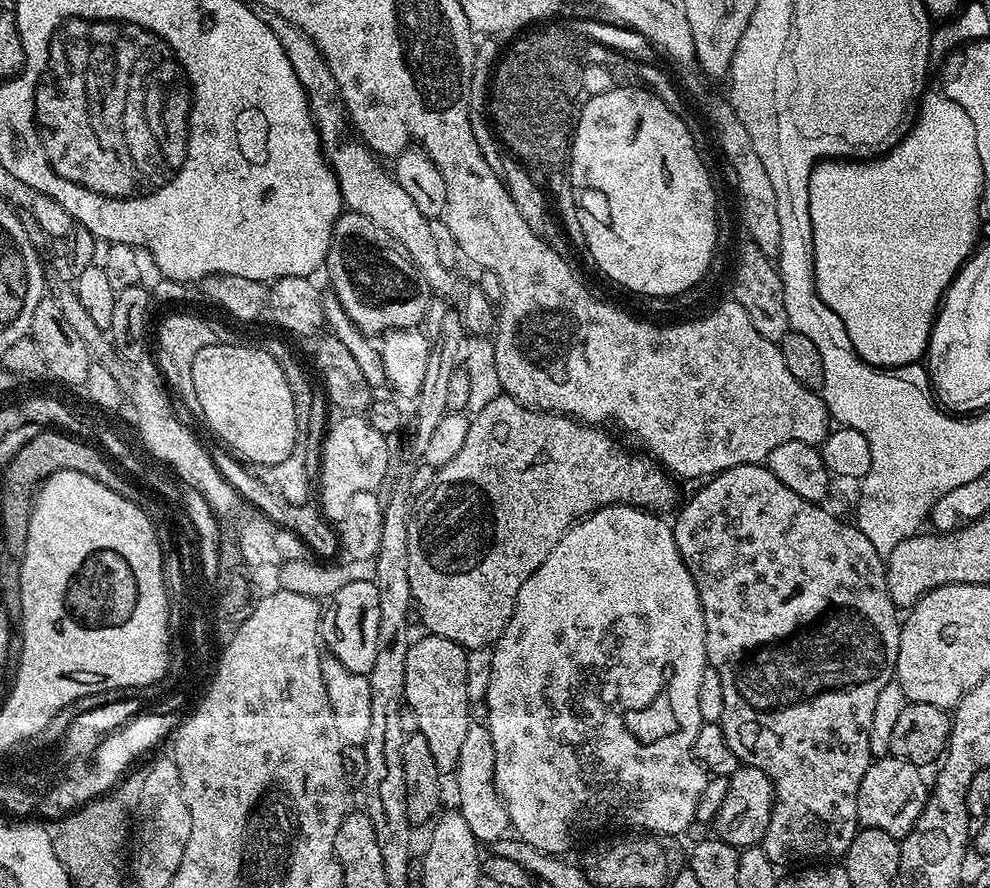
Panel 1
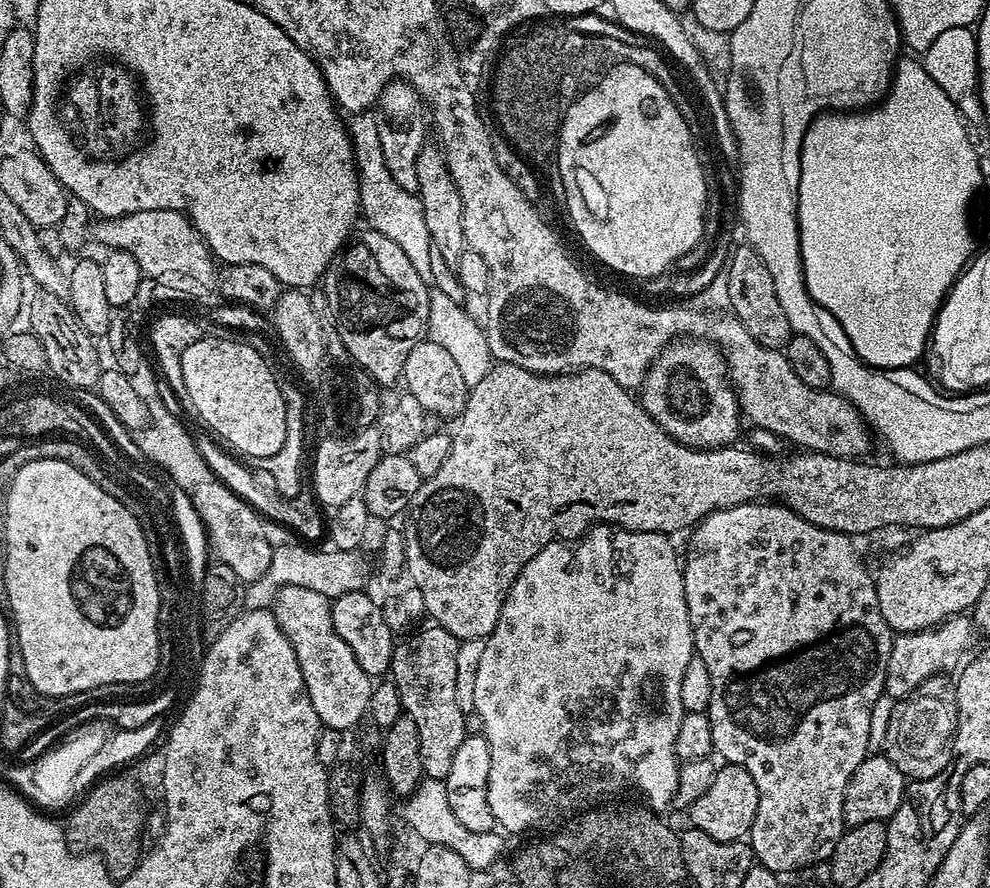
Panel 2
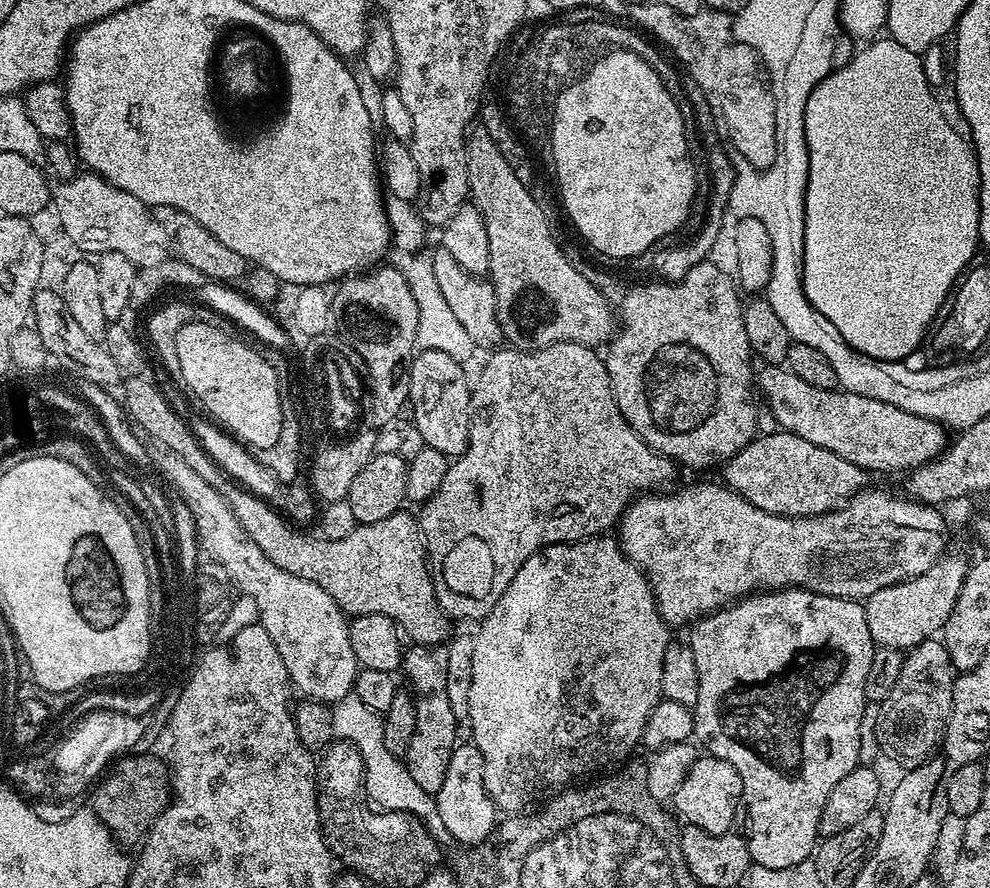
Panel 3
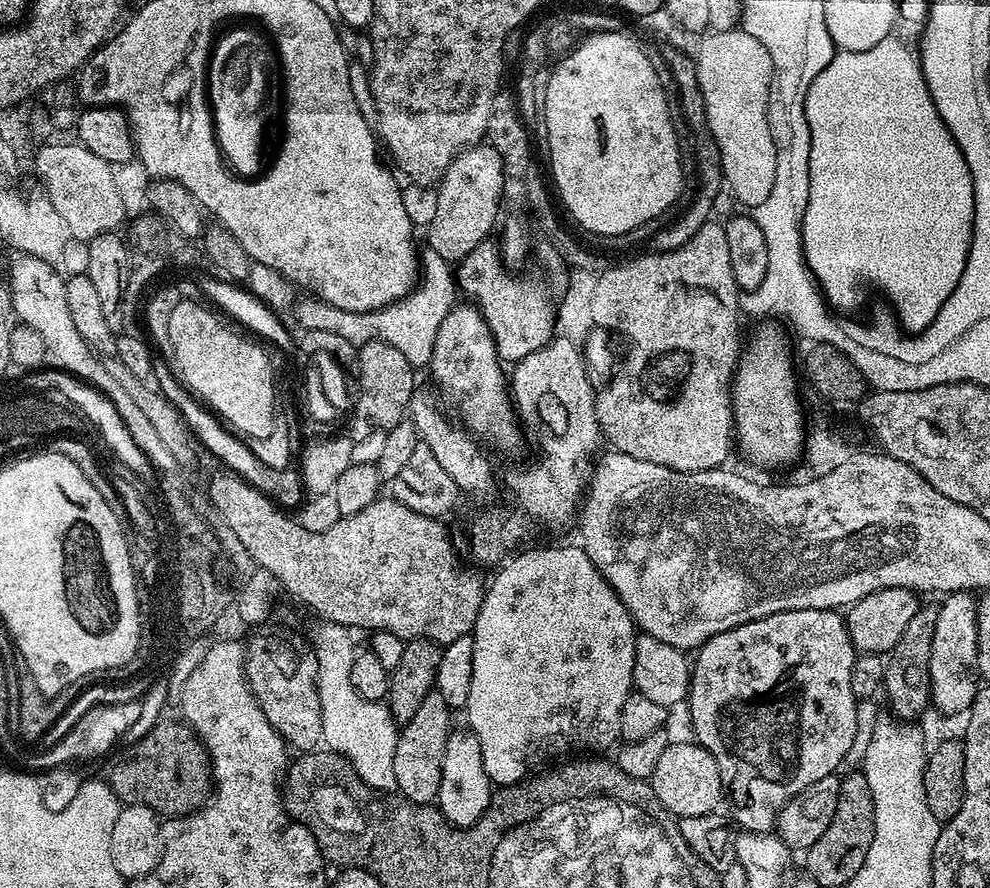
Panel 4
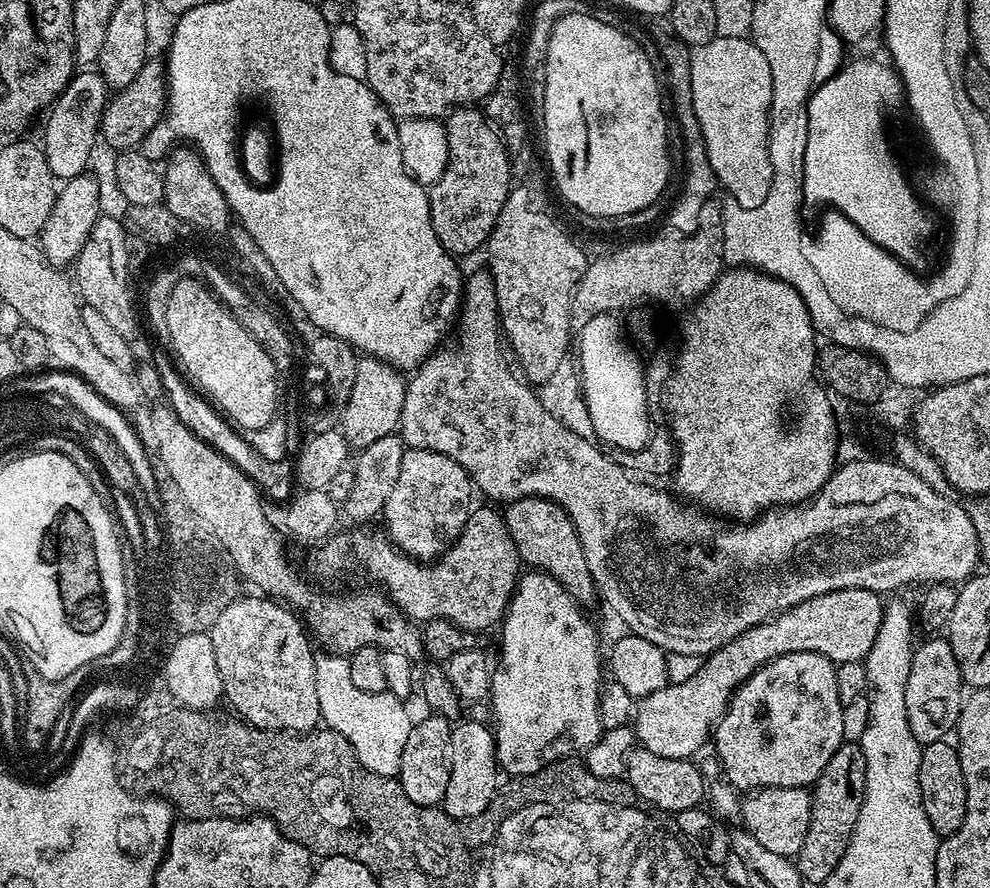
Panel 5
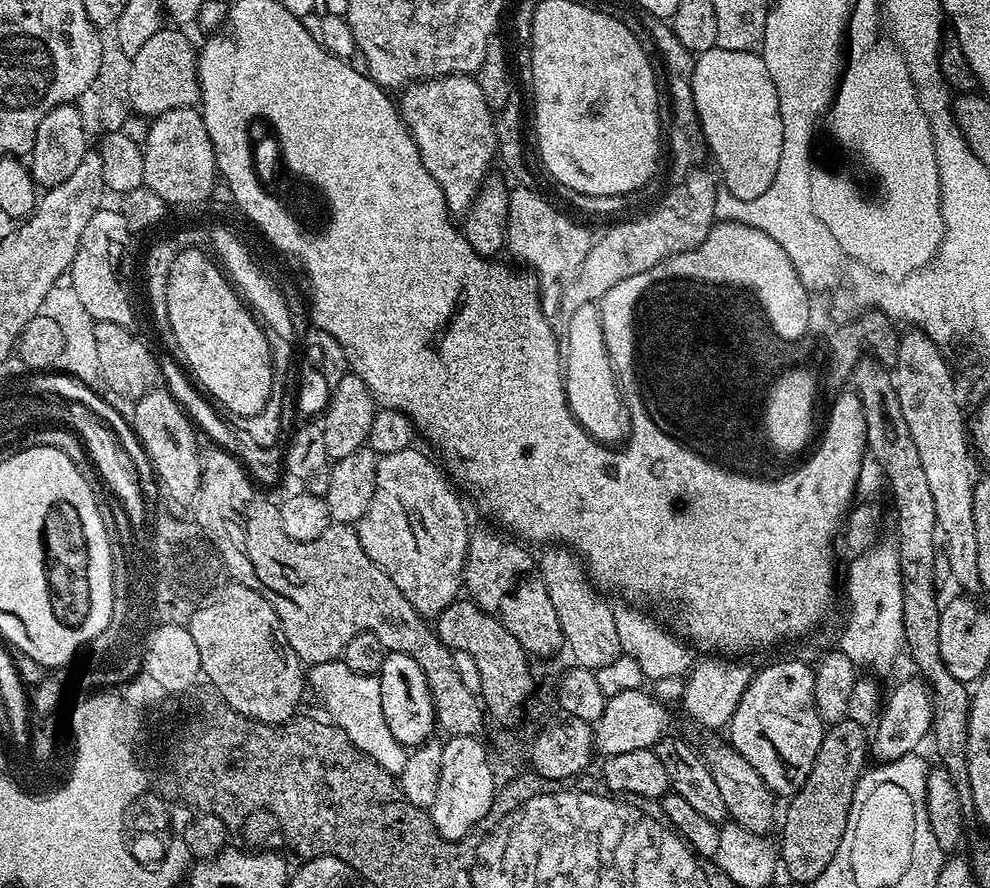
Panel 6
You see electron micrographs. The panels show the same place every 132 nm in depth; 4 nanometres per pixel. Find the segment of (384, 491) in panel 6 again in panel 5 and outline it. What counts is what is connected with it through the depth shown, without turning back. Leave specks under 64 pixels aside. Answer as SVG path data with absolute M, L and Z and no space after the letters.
M408 448L402 454L398 482L394 482L394 490L384 503L382 521L388 539L413 560L435 560L460 537L473 503L472 492L472 479L454 458L425 448Z

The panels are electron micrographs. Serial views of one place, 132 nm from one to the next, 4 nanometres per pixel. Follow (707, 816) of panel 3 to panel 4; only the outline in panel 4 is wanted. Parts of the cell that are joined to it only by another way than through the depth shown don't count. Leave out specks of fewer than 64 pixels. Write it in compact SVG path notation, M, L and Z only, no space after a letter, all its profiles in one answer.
M669 742L666 750L662 750L658 757L658 766L654 766L650 787L656 796L657 805L676 818L716 812L719 809L720 796L722 800L725 795L724 783L714 754L710 754L710 750L695 742Z

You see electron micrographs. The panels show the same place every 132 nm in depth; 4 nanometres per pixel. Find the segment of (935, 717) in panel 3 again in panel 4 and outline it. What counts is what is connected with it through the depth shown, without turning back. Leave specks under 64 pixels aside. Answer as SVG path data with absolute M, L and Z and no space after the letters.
M921 603L920 609L910 618L910 626L902 638L887 653L884 666L883 695L888 695L891 713L903 721L912 722L930 708L930 645L934 643L934 622L938 622L938 607L935 603Z

